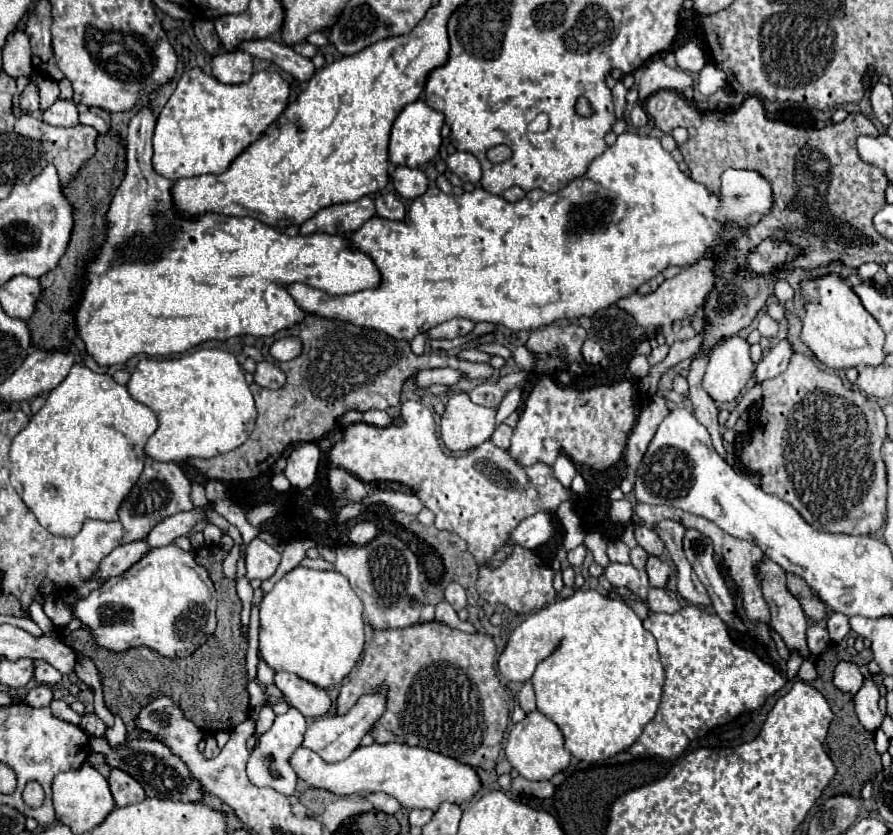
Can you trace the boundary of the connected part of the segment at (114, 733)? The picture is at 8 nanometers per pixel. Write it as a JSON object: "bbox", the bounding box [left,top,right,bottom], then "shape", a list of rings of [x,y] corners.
{"bbox":[104,715,127,746],"shape":[[[114,715],[113,727],[108,728],[104,736],[111,746],[121,746],[127,742],[127,730],[120,716]]]}

